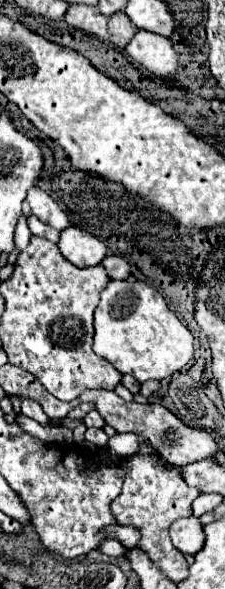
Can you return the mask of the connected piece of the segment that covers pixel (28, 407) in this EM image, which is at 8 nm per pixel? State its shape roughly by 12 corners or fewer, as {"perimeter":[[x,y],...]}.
{"perimeter":[[31,399],[23,401],[23,415],[39,421],[47,427],[49,417],[43,413],[39,403]]}

